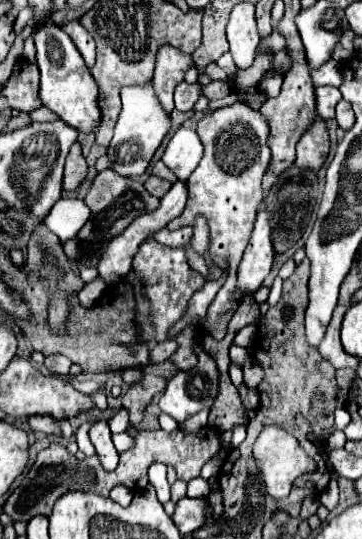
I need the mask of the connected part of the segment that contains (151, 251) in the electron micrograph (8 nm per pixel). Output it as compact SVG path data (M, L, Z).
M149 237L141 245L139 253L133 259L133 269L141 277L143 293L151 301L151 313L153 313L153 323L155 323L155 329L157 329L157 341L159 343L167 341L167 329L183 317L191 295L205 285L205 279L203 279L201 273L193 271L187 265L183 249L165 247L161 243L157 243L153 237Z

